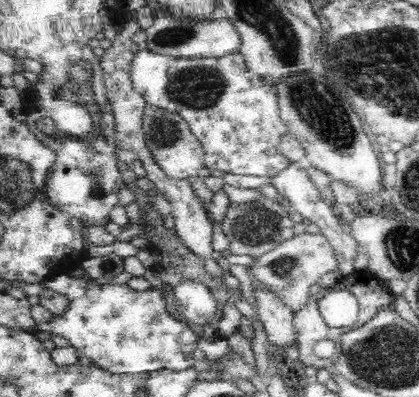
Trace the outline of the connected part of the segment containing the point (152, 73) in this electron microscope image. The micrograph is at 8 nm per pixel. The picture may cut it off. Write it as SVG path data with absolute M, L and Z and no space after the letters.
M140 50L130 64L133 88L143 95L146 104L161 107L182 116L192 133L200 140L205 153L205 170L218 169L233 175L250 175L254 179L277 177L289 164L289 159L278 152L277 145L287 133L280 117L280 106L275 87L250 73L242 53L221 58L183 58L162 52Z

